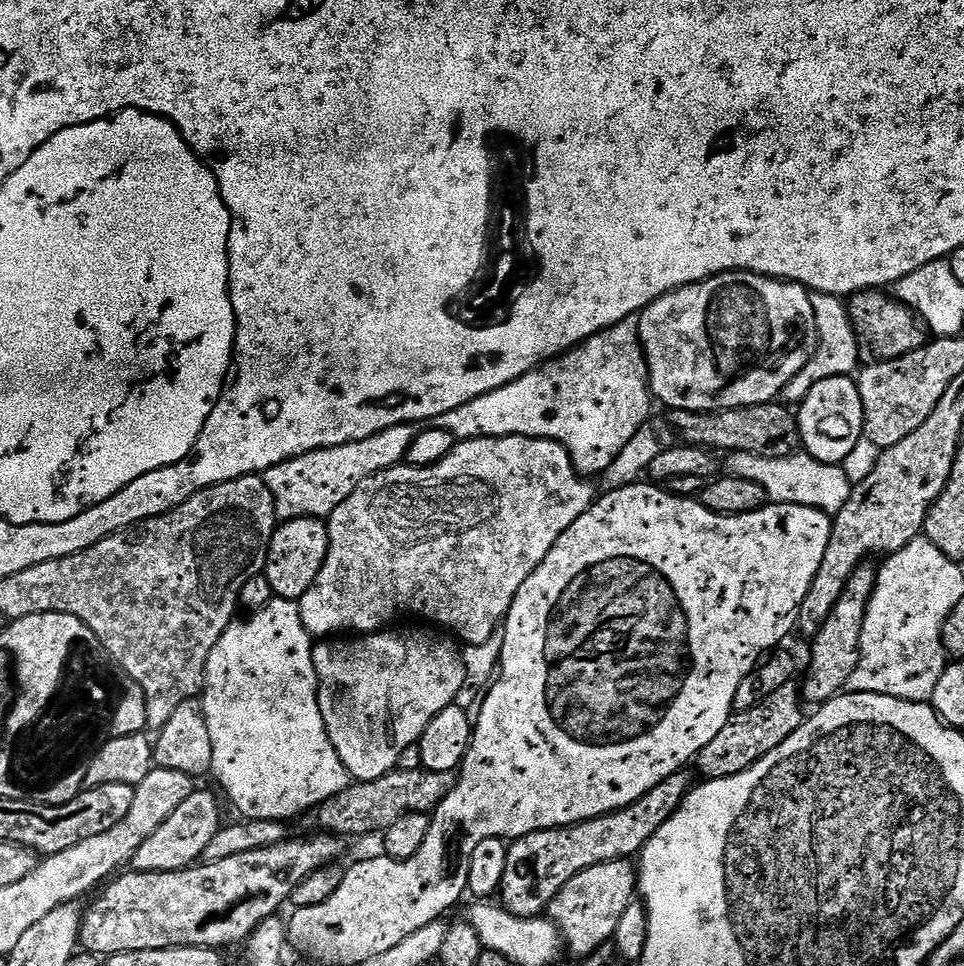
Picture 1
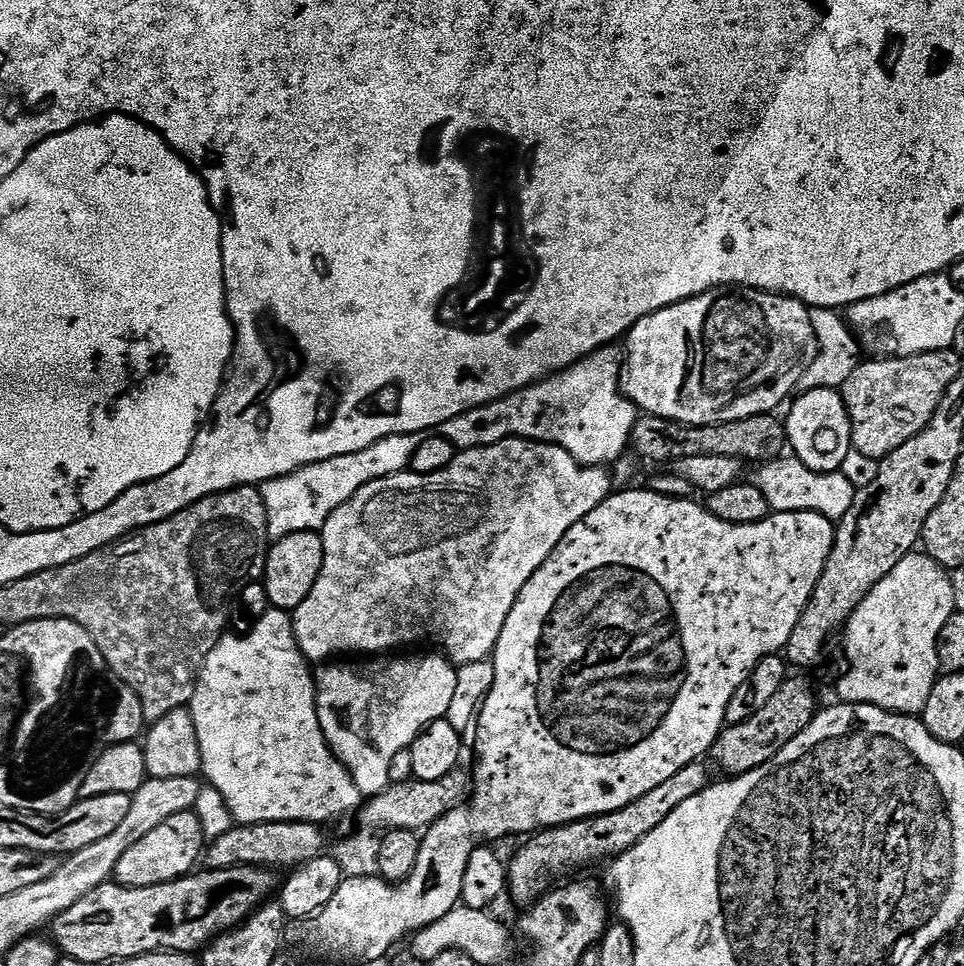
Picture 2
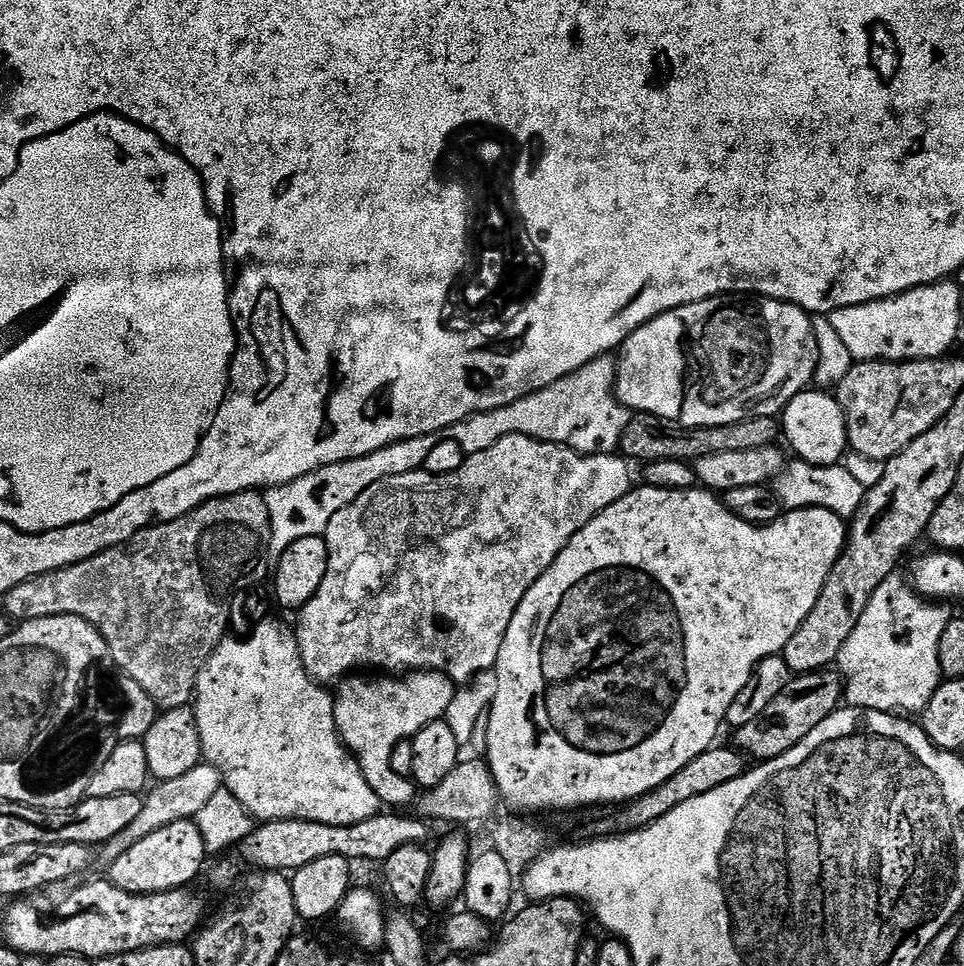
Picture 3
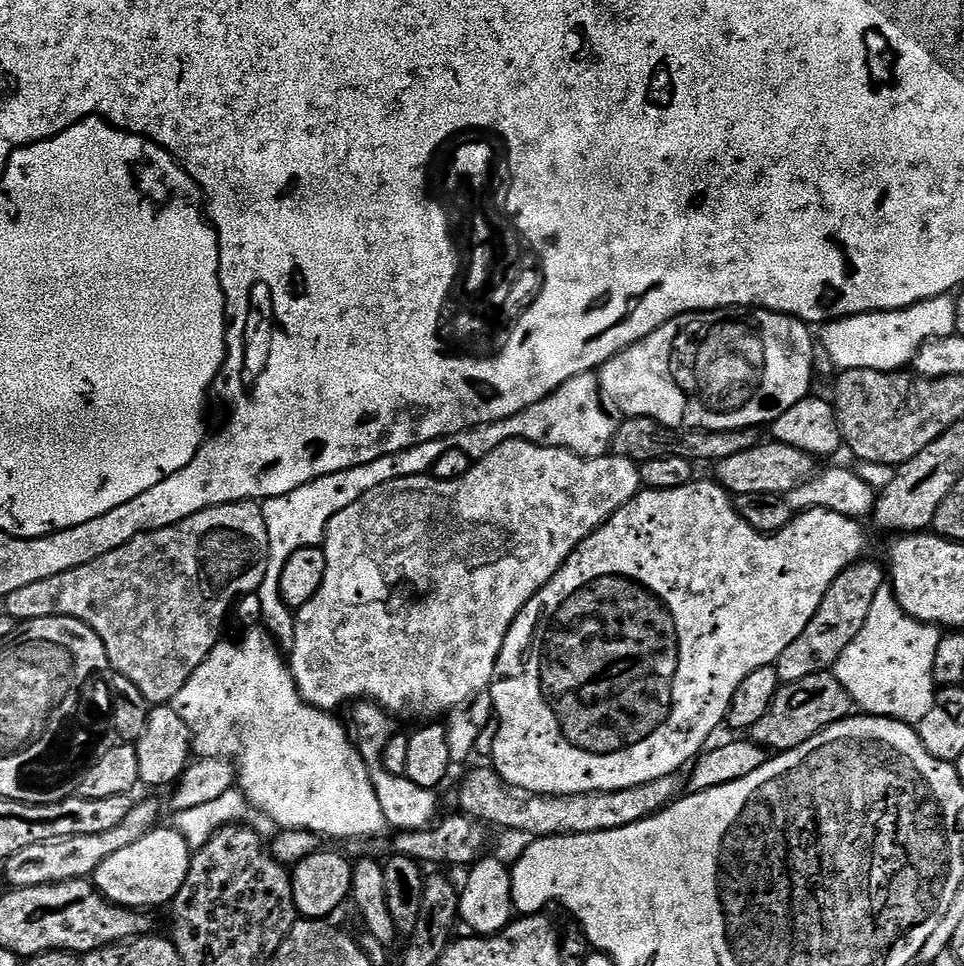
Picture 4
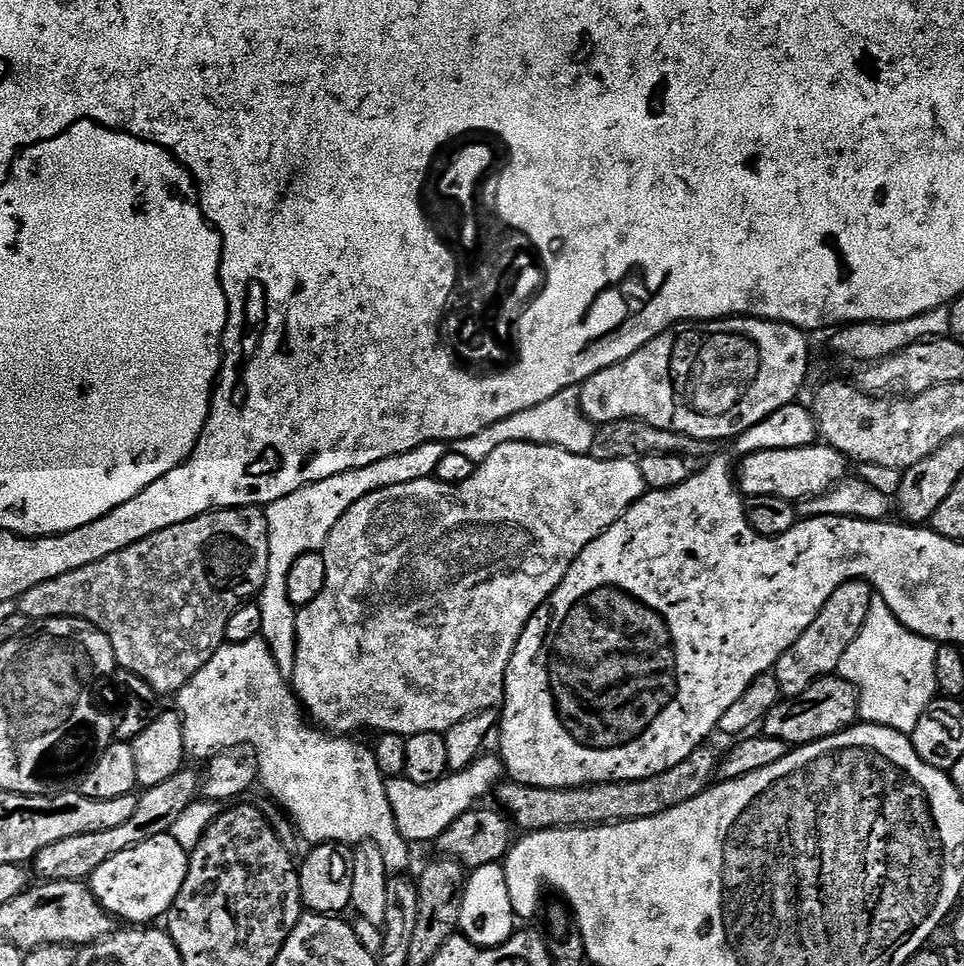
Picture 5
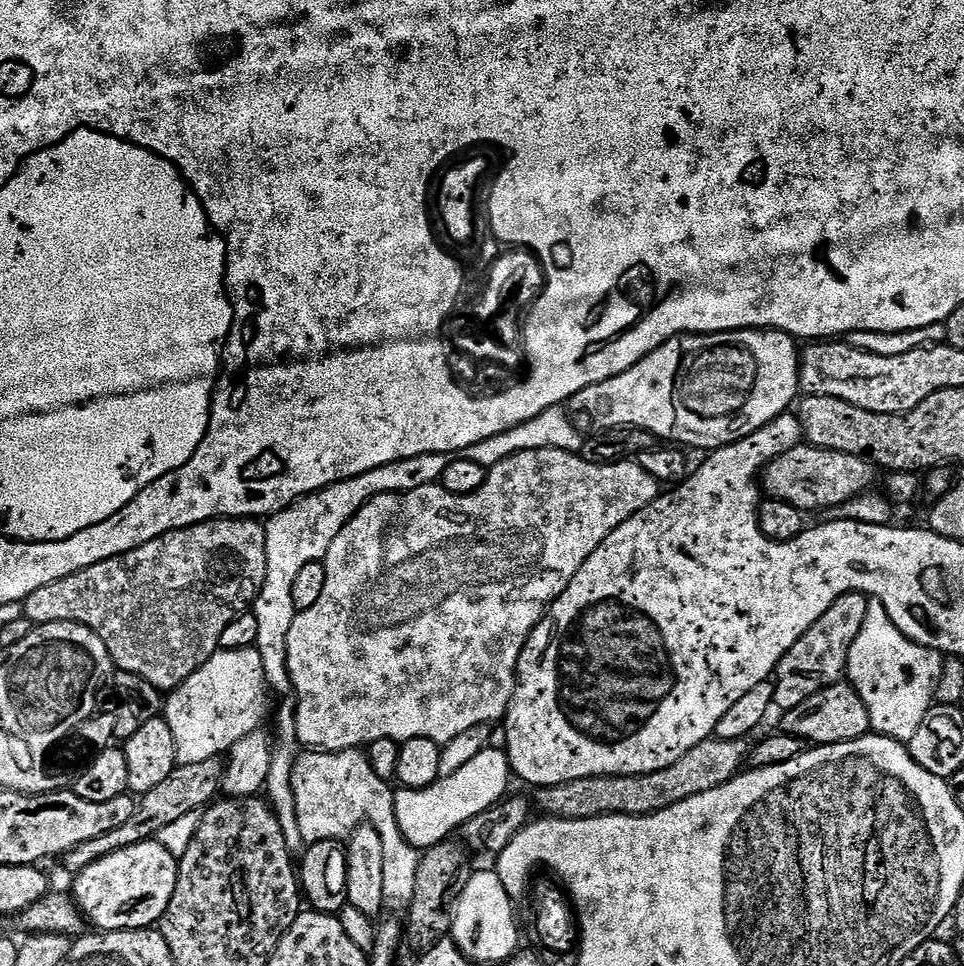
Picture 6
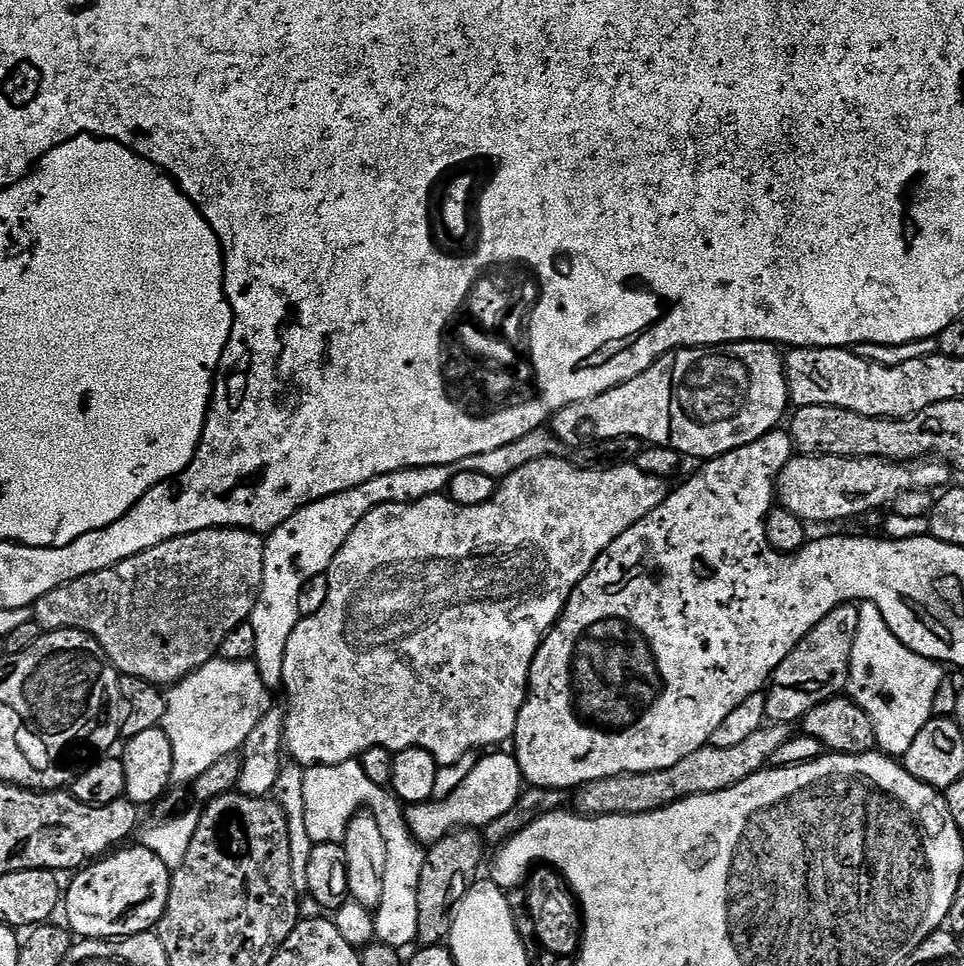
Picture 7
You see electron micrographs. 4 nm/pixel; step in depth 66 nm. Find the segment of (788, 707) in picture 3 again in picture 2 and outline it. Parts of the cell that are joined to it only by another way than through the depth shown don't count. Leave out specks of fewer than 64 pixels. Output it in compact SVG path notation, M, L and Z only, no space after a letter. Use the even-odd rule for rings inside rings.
M794 676L785 679L778 693L766 702L762 710L738 724L727 725L720 732L712 744L710 756L722 766L725 775L738 776L769 761L786 742L792 741L811 722L818 710L812 686L806 679Z

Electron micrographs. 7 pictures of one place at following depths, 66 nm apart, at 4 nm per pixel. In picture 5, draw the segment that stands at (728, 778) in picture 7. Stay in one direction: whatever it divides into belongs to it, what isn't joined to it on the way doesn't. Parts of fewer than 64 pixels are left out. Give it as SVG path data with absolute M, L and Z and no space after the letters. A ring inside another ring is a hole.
M709 746L695 748L678 766L662 774L641 780L615 780L613 784L585 784L583 788L539 788L504 782L495 789L499 807L521 833L545 832L551 828L599 828L602 824L620 824L623 820L654 818L682 802L690 802L717 779L718 756Z

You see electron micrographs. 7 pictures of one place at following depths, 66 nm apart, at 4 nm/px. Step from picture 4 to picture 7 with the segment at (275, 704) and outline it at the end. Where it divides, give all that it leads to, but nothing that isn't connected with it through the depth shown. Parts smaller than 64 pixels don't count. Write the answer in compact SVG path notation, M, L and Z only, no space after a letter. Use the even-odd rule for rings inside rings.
M213 658L167 689L162 729L168 736L173 750L171 774L173 781L188 780L187 782L195 782L203 772L210 770L210 766L214 766L214 762L218 762L223 756L231 752L240 752L247 736L264 720L262 718L264 711L268 708L270 690L262 682L255 663L251 659L220 659ZM359 759L347 760L341 764L318 764L309 767L304 773L302 798L305 806L306 830L312 839L313 845L343 841L348 823L354 819L361 810L367 810L378 822L382 830L382 837L386 844L386 864L383 872L382 898L379 900L374 912L375 939L397 950L417 941L420 931L420 875L424 869L425 845L419 843L408 829L405 809L401 801L392 795L387 787L379 788L368 777L366 769L360 765Z

